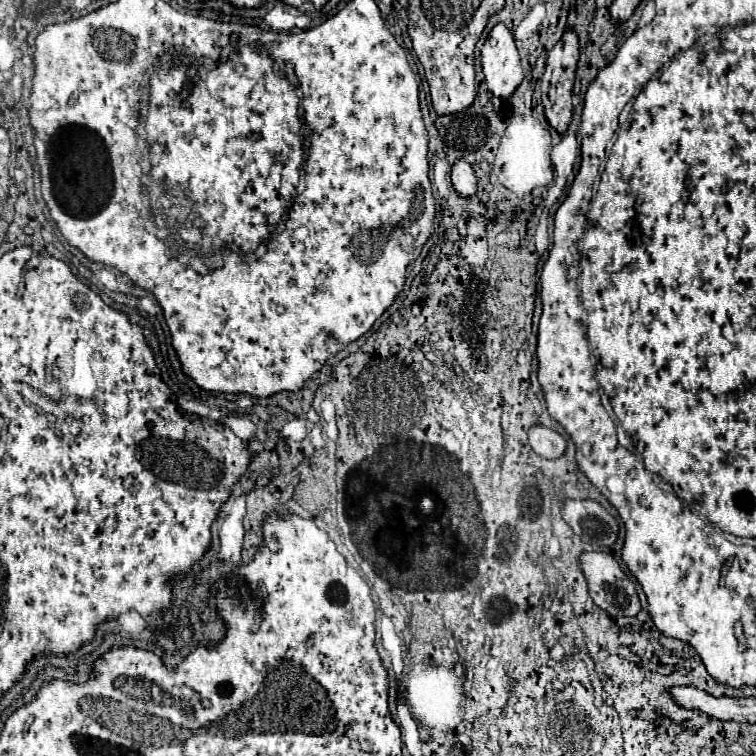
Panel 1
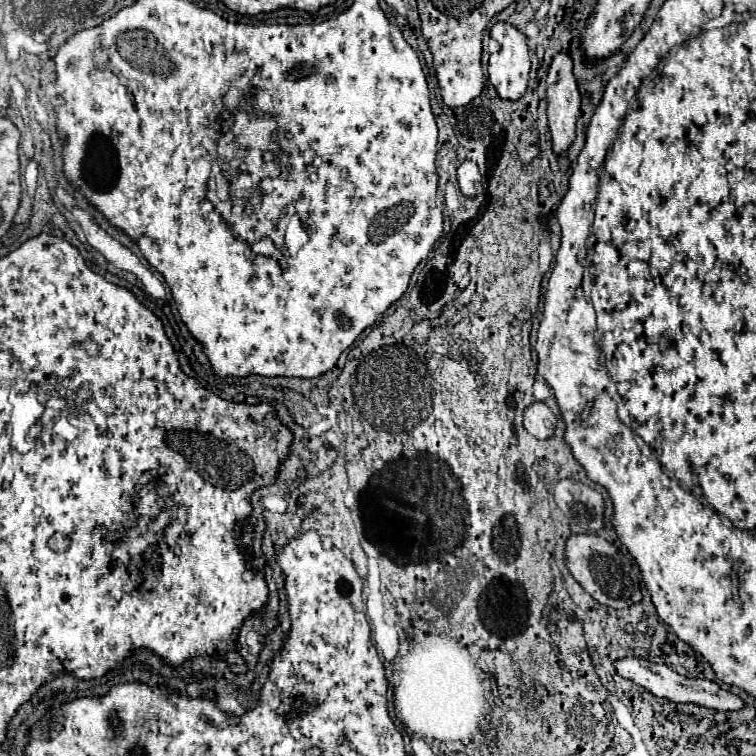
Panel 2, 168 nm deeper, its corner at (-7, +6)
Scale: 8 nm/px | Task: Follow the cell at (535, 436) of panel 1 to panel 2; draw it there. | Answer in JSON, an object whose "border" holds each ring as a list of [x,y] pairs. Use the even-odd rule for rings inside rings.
{"border":[[[533,403],[523,413],[525,429],[537,439],[551,439],[555,435],[557,419],[545,403]]]}

